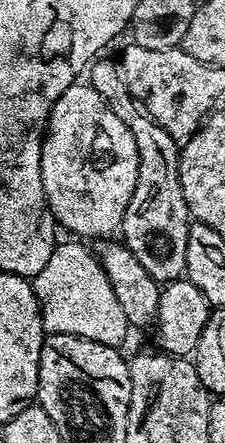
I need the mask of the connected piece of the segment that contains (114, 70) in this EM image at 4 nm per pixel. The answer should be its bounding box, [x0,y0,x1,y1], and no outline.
[86,60,190,283]

